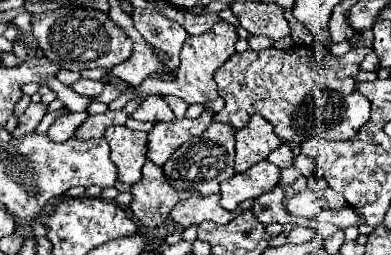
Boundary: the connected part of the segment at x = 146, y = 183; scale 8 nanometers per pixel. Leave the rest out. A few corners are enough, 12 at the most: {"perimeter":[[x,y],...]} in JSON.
{"perimeter":[[146,159],[130,189],[130,211],[158,227],[170,209],[198,193],[178,193]]}

